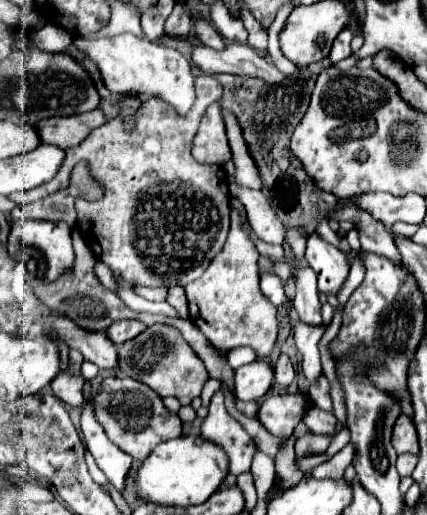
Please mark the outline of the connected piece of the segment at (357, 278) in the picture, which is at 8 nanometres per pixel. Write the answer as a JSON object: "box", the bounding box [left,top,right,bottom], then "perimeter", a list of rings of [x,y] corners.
{"box":[336,255,365,306],"perimeter":[[[357,255],[354,262],[351,264],[349,275],[343,287],[336,295],[342,306],[346,304],[353,291],[362,283],[364,275],[365,267],[363,267],[363,261],[361,261],[361,257]]]}

